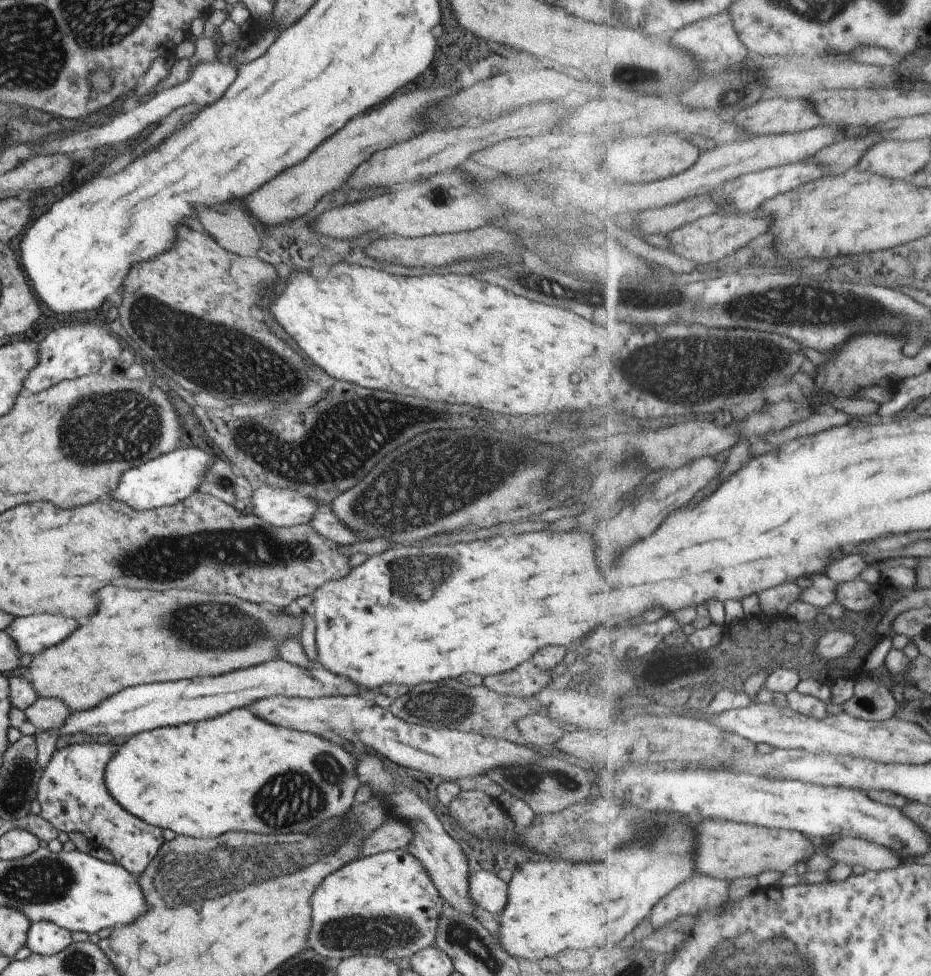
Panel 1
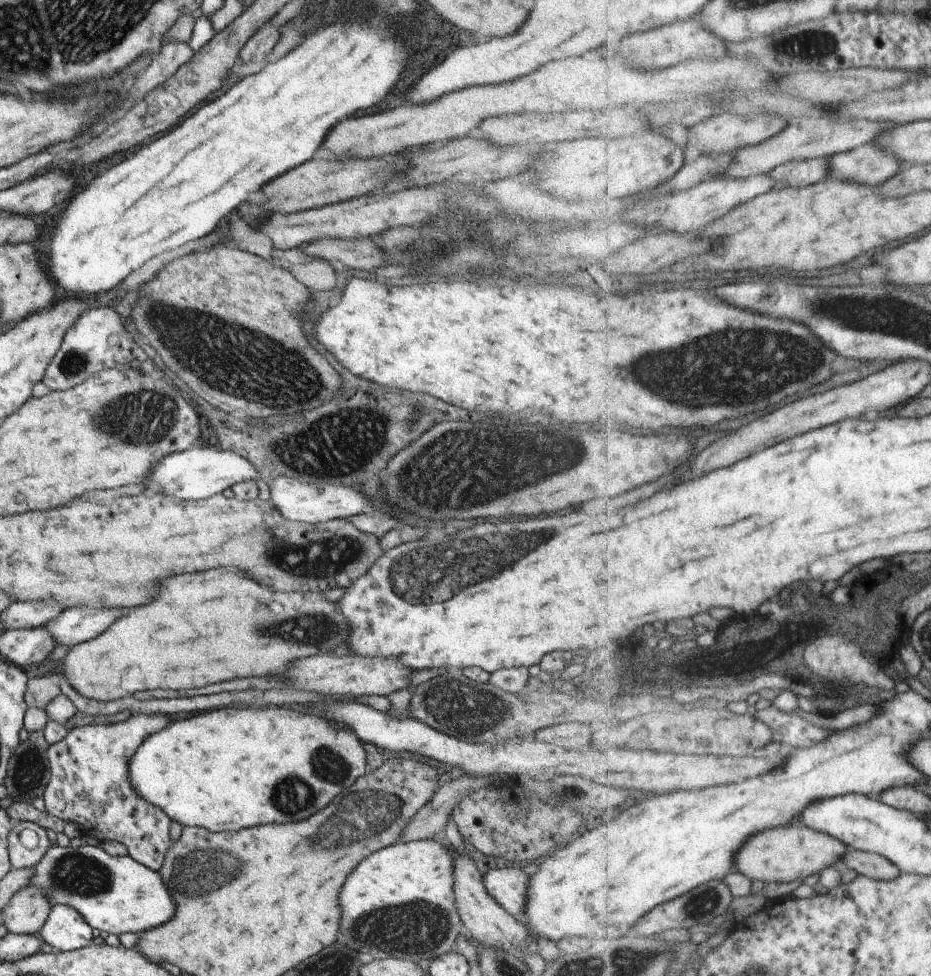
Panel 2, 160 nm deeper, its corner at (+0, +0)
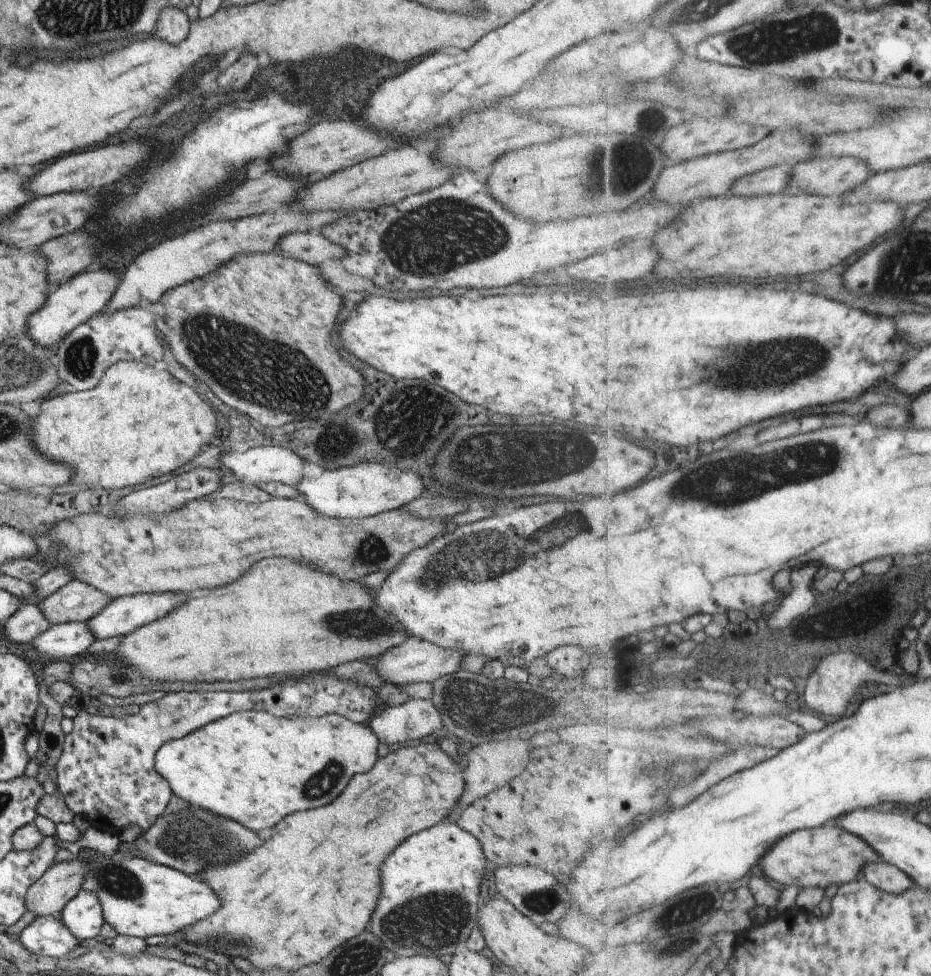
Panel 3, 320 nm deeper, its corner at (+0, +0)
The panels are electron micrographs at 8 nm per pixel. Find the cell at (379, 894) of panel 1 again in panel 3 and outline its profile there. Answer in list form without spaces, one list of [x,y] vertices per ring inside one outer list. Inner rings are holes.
[[[455,822],[435,824],[429,830],[409,836],[397,846],[395,852],[381,864],[381,892],[366,930],[395,956],[443,956],[464,948],[471,930],[477,927],[476,916],[480,909],[479,884],[485,874],[485,860],[479,841]]]

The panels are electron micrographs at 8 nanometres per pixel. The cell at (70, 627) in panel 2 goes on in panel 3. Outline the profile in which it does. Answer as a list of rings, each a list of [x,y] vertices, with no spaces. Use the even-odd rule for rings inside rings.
[[[184,592],[139,593],[117,597],[85,622],[96,640],[120,634],[126,635],[135,629],[141,628],[143,625],[152,623],[157,618],[163,618],[167,612],[175,610],[177,606],[181,606],[186,600],[187,594]]]

